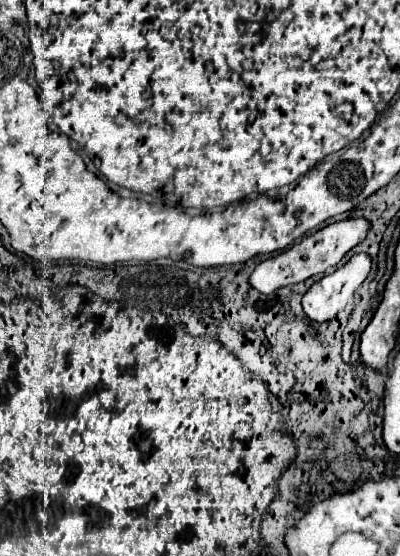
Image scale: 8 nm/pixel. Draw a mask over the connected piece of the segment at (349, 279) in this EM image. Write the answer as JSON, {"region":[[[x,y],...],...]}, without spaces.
{"region":[[[364,252],[354,254],[342,268],[322,276],[310,286],[302,298],[306,316],[314,322],[332,320],[340,310],[346,308],[352,294],[362,286],[372,270],[372,258]]]}

